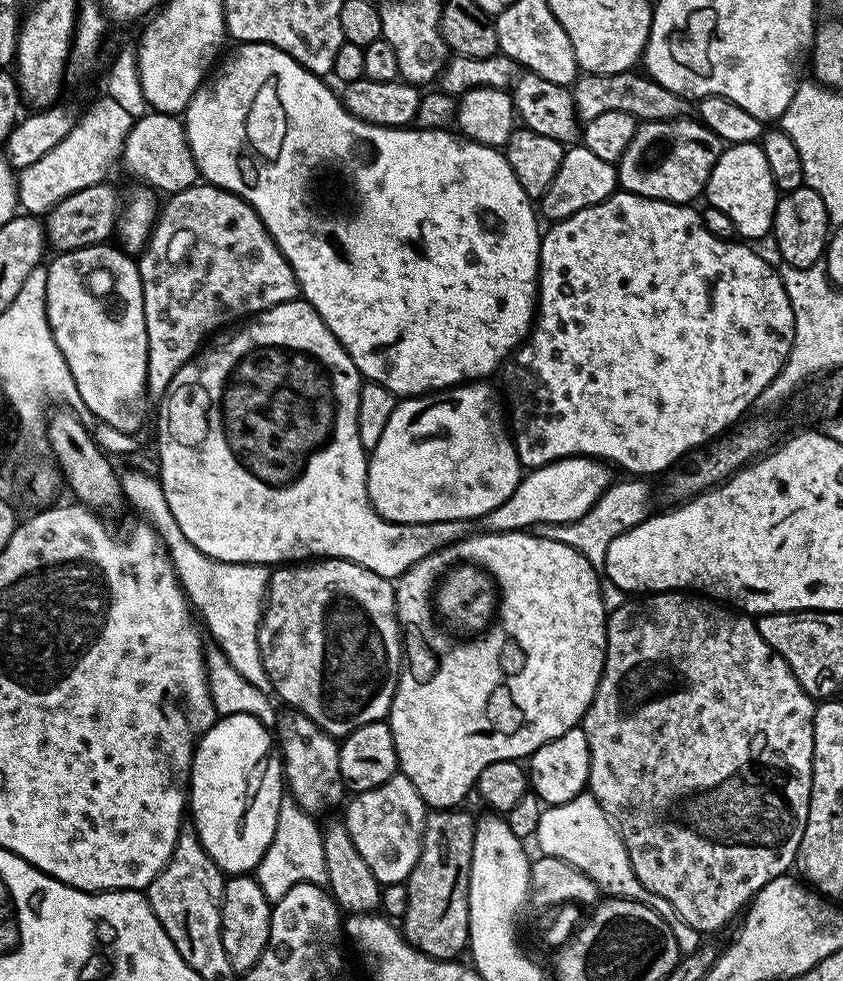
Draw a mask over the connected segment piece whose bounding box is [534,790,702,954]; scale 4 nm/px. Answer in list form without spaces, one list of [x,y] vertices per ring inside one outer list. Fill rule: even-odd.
[[[585,790],[570,798],[570,802],[545,807],[542,818],[538,818],[534,844],[540,847],[539,851],[543,855],[562,858],[562,862],[570,862],[570,866],[582,870],[582,874],[586,874],[586,878],[593,880],[596,887],[609,897],[633,900],[650,906],[650,910],[654,910],[658,918],[662,918],[662,922],[670,926],[670,934],[674,934],[681,953],[695,952],[701,947],[701,932],[694,930],[690,922],[683,920],[678,910],[674,910],[674,906],[666,902],[666,898],[658,898],[658,894],[646,890],[646,886],[638,882],[638,874],[634,874],[634,866],[630,866],[630,854],[626,854],[626,846],[615,824],[591,792]]]

